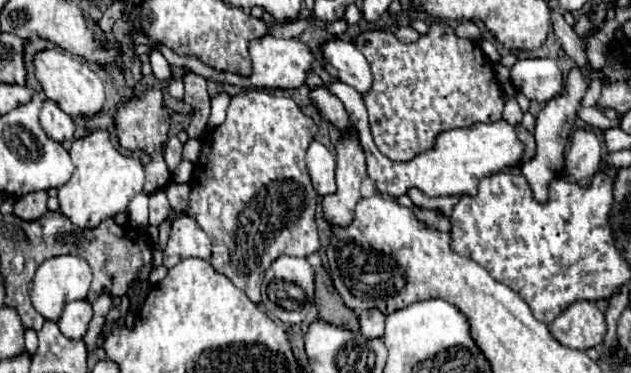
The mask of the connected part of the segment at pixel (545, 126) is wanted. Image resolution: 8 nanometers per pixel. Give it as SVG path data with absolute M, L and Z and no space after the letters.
M588 63L588 77L584 77L584 73L580 73L580 69L576 69L576 65L570 67L568 71L568 79L564 83L564 89L562 93L558 93L556 97L552 97L546 107L540 111L540 115L536 117L536 131L534 131L534 139L536 139L536 153L530 161L526 161L520 169L522 169L522 175L526 177L530 189L532 189L532 195L538 203L548 203L548 189L550 189L550 183L560 177L560 171L564 167L564 147L568 143L568 137L572 135L572 129L574 129L574 123L576 123L576 117L578 117L578 109L580 109L580 103L582 103L582 97L590 85L592 79L602 79L604 81L604 73L594 69L590 63Z

